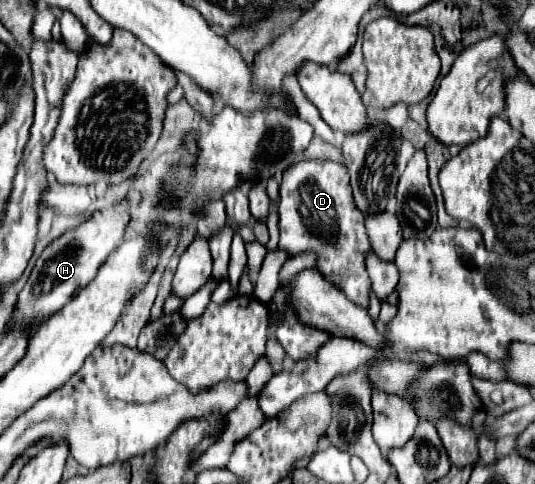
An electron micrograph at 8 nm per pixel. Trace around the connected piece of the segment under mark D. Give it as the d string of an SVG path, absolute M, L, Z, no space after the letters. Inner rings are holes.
M307 160L297 162L285 172L279 202L279 250L285 250L289 256L315 252L315 268L325 280L339 288L353 304L369 308L371 280L365 270L365 258L371 252L371 242L365 232L363 216L353 204L349 174L343 164ZM321 234L329 234L329 238Z

